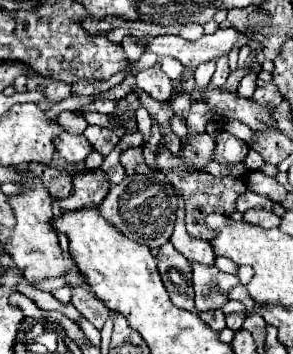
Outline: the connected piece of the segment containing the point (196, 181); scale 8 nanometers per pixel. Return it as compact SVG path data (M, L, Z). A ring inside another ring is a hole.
M158 147L156 153L156 161L158 161L158 171L162 171L170 183L174 185L174 189L178 189L186 201L186 229L192 237L196 239L204 239L204 241L212 241L212 235L216 235L216 231L208 229L208 225L204 223L206 215L210 213L222 213L222 215L230 215L236 211L236 199L246 191L246 181L244 179L236 179L236 177L214 177L208 173L188 173L188 171L178 171L176 173L176 157L172 157L172 153L166 147Z

